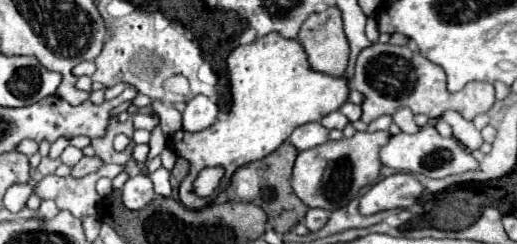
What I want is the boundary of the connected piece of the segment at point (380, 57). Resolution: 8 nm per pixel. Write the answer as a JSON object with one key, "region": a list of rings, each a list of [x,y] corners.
{"region":[[[373,43],[359,53],[351,85],[363,95],[361,121],[365,123],[371,123],[381,115],[393,115],[401,107],[411,109],[415,115],[423,113],[435,119],[445,111],[457,111],[463,119],[473,121],[475,115],[487,113],[495,103],[495,89],[491,83],[471,81],[459,93],[447,93],[447,73],[443,73],[439,65],[431,65],[431,61],[409,47],[397,47],[391,43]]]}

